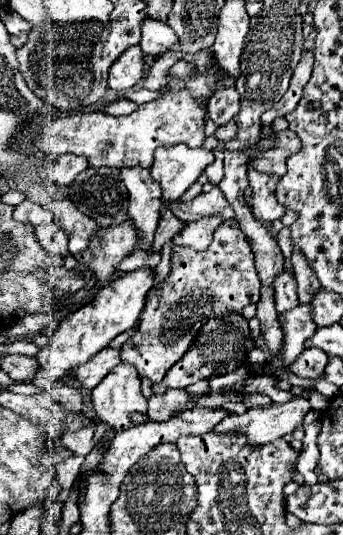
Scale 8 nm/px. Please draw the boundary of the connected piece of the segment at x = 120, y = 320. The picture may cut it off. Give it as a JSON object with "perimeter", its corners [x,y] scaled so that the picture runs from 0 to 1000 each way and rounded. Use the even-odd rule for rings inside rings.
{"perimeter":[[[405,501],[394,508],[370,508],[347,520],[335,520],[324,531],[300,535],[283,546],[283,553],[271,557],[271,564],[259,564],[259,568],[236,572],[224,583],[207,583],[201,591],[190,591],[178,598],[178,606],[166,609],[166,617],[149,626],[143,647],[131,647],[108,662],[114,688],[90,714],[108,725],[149,736],[201,770],[236,770],[242,740],[236,740],[230,725],[213,725],[207,718],[190,718],[184,710],[213,710],[219,684],[265,673],[289,654],[312,650],[335,628],[376,617],[399,602],[440,535],[446,535],[446,505],[440,501]]]}

